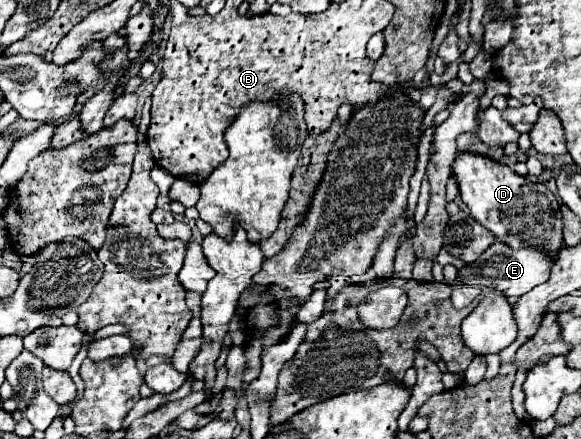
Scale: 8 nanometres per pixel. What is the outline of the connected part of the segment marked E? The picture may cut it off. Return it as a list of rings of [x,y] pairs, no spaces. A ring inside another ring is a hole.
[[[494,242],[474,264],[466,266],[458,272],[458,278],[464,280],[468,286],[486,286],[496,292],[502,292],[506,298],[518,298],[520,294],[528,292],[530,288],[546,282],[552,270],[556,254],[550,254],[542,248],[518,248],[512,250],[504,242]]]

